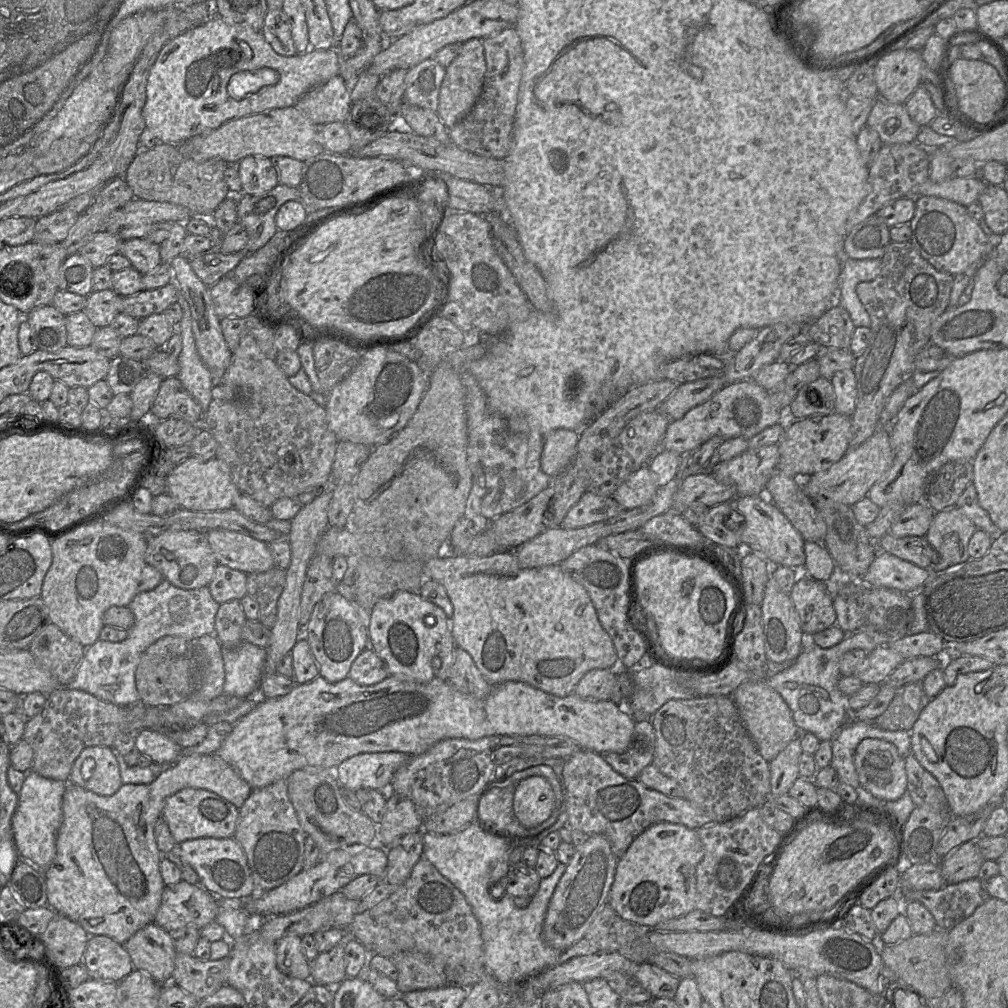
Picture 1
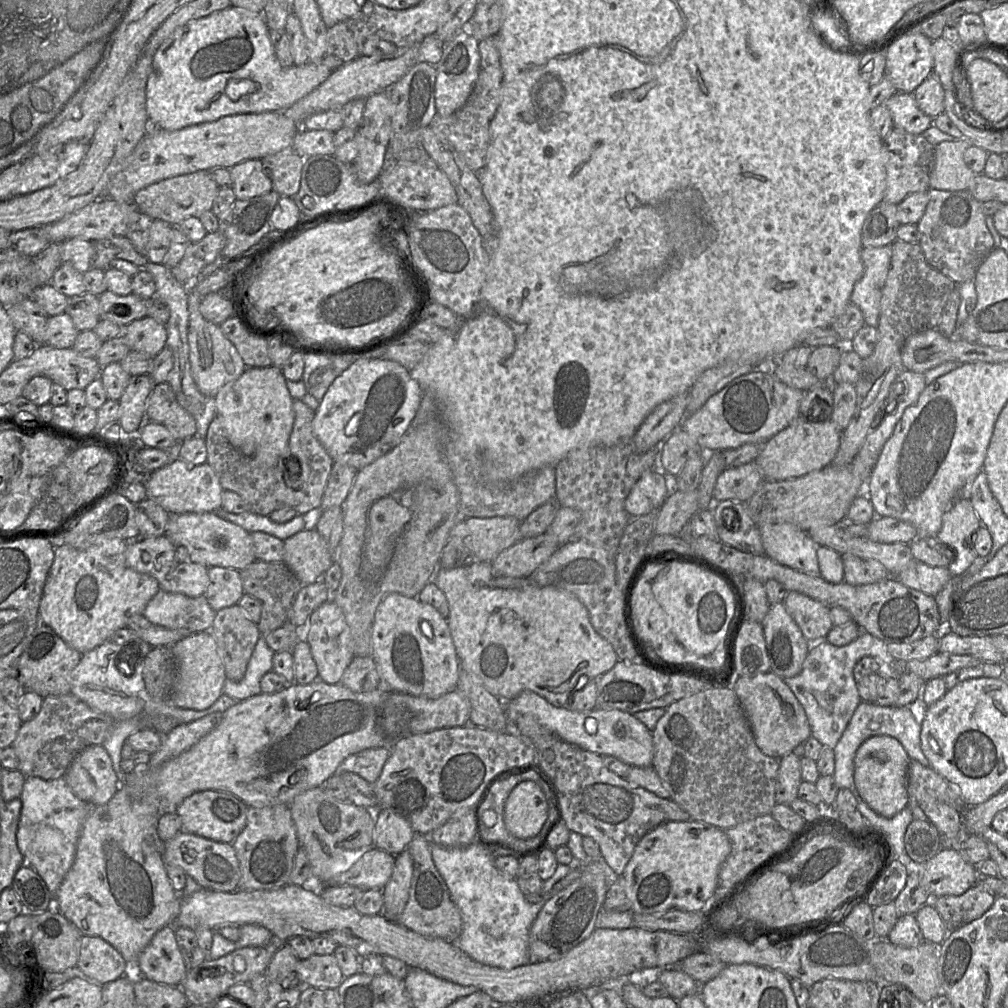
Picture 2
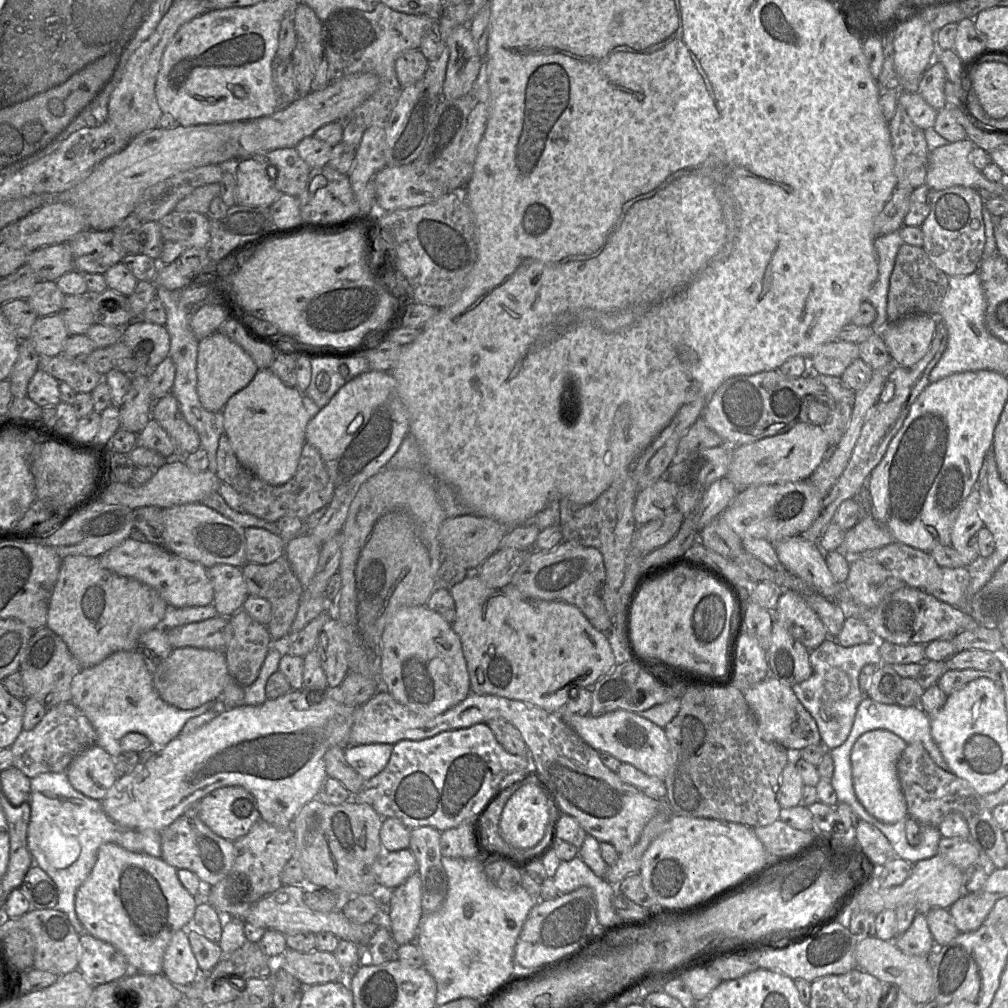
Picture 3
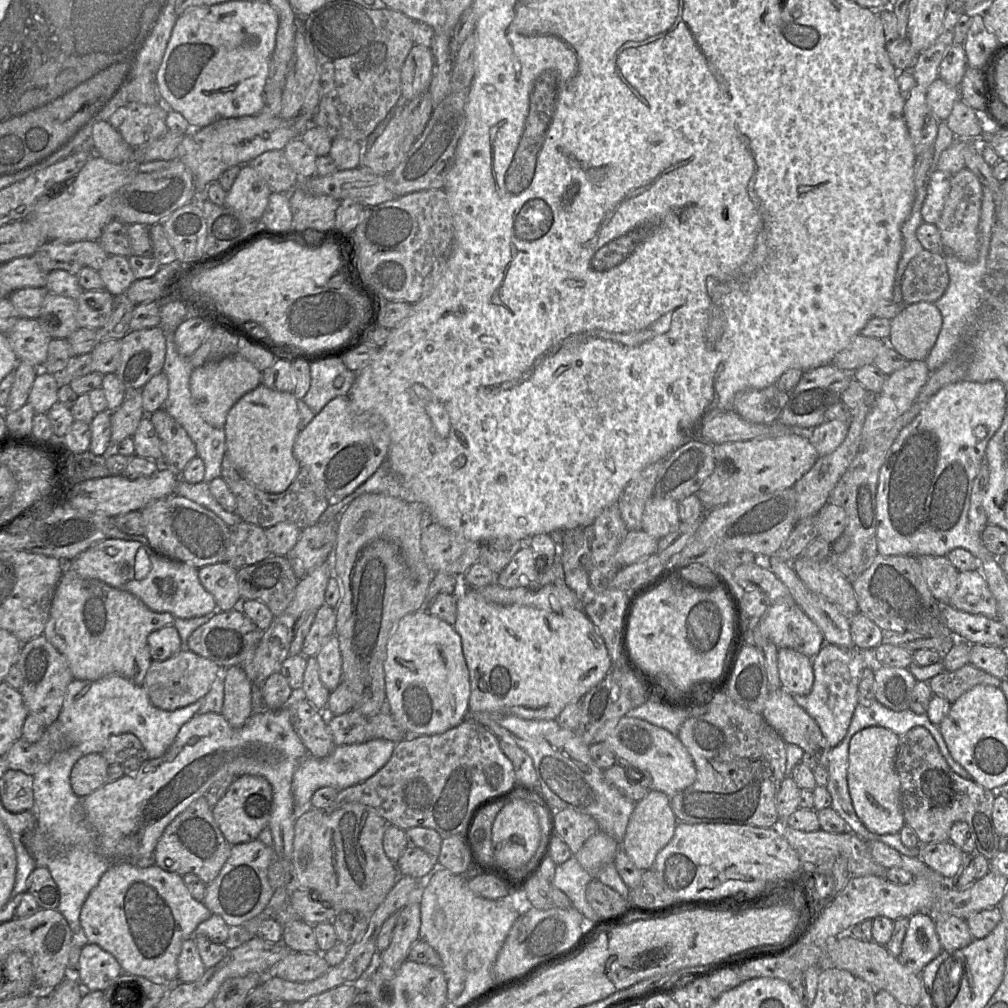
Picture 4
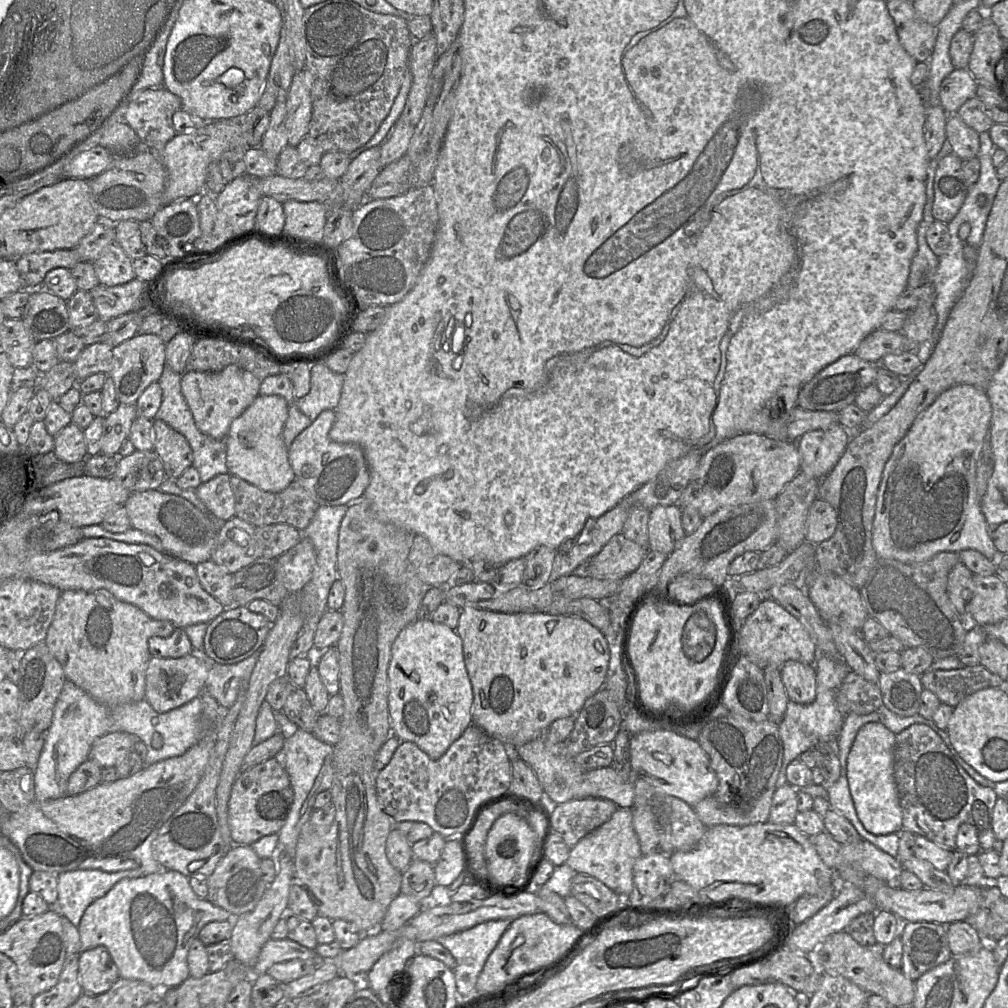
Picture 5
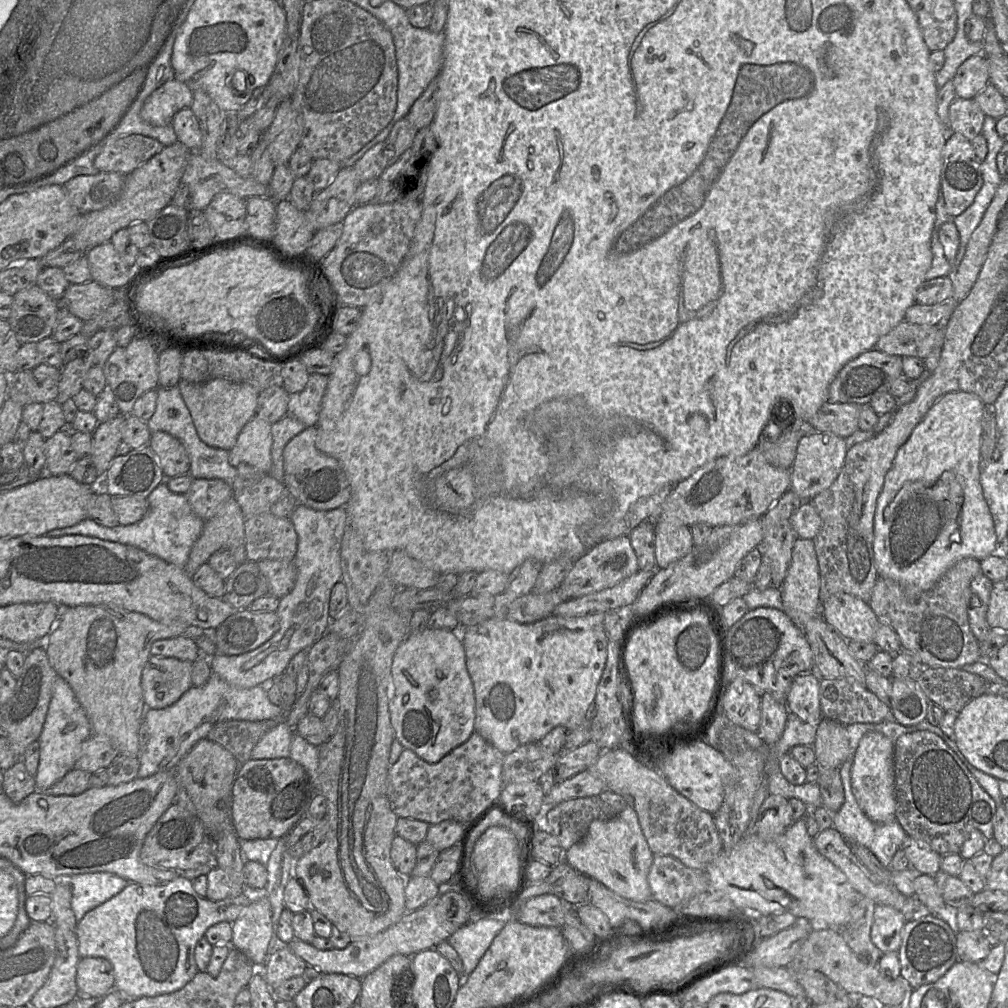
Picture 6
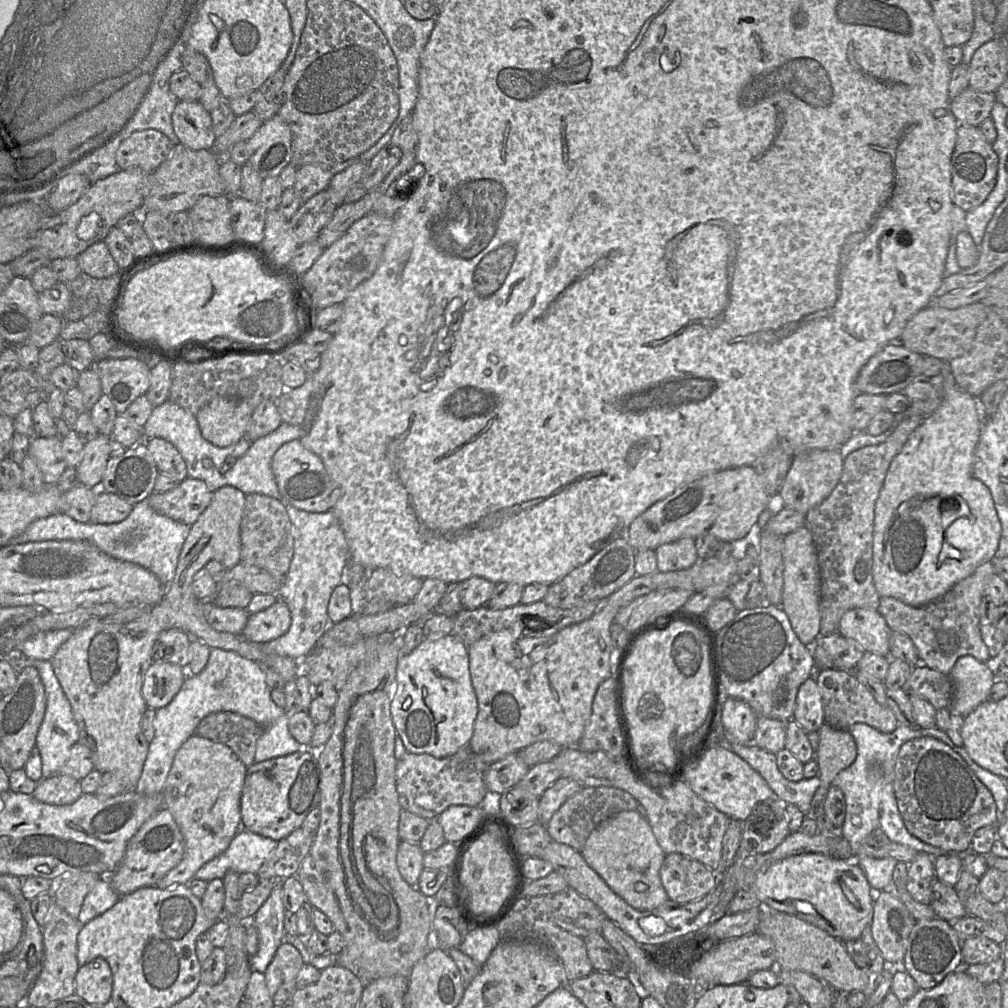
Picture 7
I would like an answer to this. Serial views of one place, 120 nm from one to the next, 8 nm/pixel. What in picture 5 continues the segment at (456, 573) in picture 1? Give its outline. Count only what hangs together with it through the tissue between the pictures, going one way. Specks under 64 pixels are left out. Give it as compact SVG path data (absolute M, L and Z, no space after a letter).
M463 607L456 632L463 642L464 661L473 687L472 724L509 748L544 735L557 719L575 717L586 700L604 687L610 662L608 642L600 629L581 617Z

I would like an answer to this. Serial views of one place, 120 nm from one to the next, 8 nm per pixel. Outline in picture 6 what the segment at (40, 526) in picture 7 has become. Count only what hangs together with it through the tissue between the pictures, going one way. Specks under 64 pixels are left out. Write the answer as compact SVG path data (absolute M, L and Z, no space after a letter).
M165 481L148 495L147 502L148 510L146 514L141 520L133 524L105 527L86 518L73 526L55 529L43 536L84 535L96 537L101 540L136 547L168 563L184 567L193 545L202 532L205 520L193 512L184 494L170 491Z

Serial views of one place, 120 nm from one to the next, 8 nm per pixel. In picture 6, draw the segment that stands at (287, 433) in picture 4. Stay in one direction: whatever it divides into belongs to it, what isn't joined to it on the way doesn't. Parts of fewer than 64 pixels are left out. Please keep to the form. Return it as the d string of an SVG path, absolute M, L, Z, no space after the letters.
M255 415L240 431L234 447L229 450L230 463L251 465L262 472L270 473L272 466L271 449L272 425Z

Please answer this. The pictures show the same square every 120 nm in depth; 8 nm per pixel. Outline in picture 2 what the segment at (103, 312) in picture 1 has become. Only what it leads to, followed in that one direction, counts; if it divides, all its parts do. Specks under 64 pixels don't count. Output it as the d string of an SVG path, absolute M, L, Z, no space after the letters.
M87 292L68 297L65 313L71 317L79 332L93 330L101 320L99 298Z

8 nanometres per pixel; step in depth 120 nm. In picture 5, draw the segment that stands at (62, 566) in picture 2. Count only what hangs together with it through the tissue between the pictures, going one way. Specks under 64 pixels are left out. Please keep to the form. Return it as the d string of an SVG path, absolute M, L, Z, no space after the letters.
M65 590L61 592L57 602L45 644L62 666L67 680L84 690L97 702L113 707L145 698L146 669L151 658L148 639L152 636L169 637L175 628L169 621L155 620L138 607L118 600L107 590Z

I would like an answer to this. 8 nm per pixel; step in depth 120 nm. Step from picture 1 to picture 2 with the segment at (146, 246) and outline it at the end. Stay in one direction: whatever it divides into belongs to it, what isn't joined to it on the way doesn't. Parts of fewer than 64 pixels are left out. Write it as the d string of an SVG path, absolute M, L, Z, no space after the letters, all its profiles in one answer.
M113 236L92 242L94 246L93 268L106 270L111 261L116 259L130 261L141 269L149 263L147 257L138 253L126 236Z

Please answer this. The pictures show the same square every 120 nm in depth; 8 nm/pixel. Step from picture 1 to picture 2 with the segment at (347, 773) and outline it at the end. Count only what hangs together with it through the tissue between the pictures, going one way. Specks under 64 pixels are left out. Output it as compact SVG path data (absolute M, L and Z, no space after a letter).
M387 747L365 749L348 756L338 767L338 773L355 773L373 784L380 777L389 756L390 749Z

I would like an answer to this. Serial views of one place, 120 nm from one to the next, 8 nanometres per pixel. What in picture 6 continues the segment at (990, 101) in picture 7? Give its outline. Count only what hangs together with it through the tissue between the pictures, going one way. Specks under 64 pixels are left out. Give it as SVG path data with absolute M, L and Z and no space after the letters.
M956 97L949 108L951 130L970 141L981 134L985 117L975 99Z

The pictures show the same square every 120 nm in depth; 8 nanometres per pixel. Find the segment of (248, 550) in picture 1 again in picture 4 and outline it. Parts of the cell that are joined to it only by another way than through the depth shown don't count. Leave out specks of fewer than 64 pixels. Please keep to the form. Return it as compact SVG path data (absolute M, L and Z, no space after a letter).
M176 494L153 501L141 511L144 536L159 555L191 564L197 569L226 562L230 546L230 527L209 509Z

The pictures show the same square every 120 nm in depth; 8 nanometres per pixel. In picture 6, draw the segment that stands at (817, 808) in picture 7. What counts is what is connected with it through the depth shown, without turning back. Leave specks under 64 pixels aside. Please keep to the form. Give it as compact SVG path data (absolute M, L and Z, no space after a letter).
M823 718L813 744L816 764L825 768L840 768L849 757L849 739L846 726Z

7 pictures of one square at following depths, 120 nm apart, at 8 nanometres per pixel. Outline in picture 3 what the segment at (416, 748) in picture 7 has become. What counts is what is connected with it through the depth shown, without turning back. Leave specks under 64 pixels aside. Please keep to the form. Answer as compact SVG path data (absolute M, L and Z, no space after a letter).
M403 606L387 622L381 637L382 688L410 711L428 717L444 713L471 692L460 637L427 606Z

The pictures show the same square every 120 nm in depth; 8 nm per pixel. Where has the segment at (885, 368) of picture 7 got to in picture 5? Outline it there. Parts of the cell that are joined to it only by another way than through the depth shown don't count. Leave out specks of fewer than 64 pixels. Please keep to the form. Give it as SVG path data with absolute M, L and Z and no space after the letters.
M855 354L840 357L827 365L799 390L797 407L810 411L839 411L854 404L856 396L867 386L874 385L880 363L867 362Z

